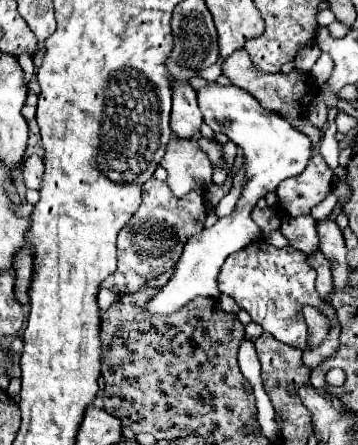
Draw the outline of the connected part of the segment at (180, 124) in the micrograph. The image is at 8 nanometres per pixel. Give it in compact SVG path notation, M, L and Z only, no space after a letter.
M180 85L172 93L172 117L170 129L180 139L196 139L202 125L202 113L198 109L196 91L190 85Z

